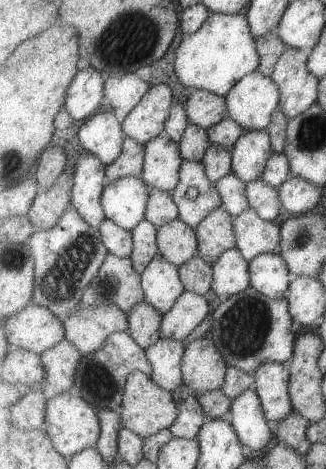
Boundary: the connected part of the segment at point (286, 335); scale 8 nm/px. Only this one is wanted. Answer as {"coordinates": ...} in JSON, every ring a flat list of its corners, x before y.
{"coordinates":[[250,287,242,293,227,297,212,314,214,326,207,336,219,347,230,367,255,373,266,363,287,364,296,350,297,332,292,330,294,320,288,298,270,298]]}

